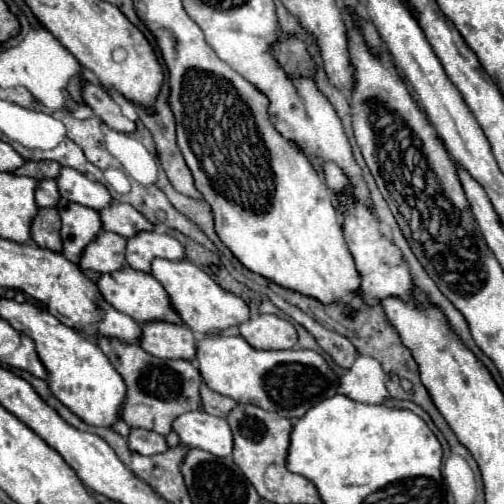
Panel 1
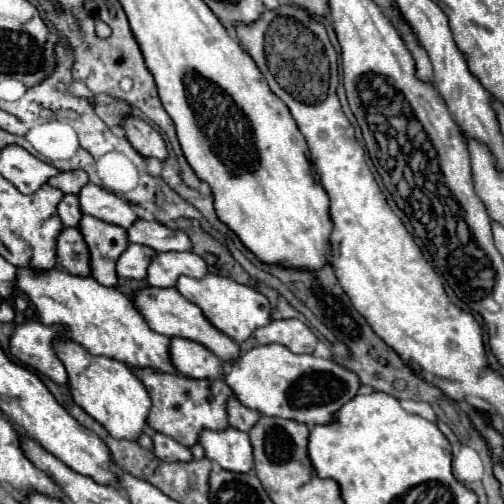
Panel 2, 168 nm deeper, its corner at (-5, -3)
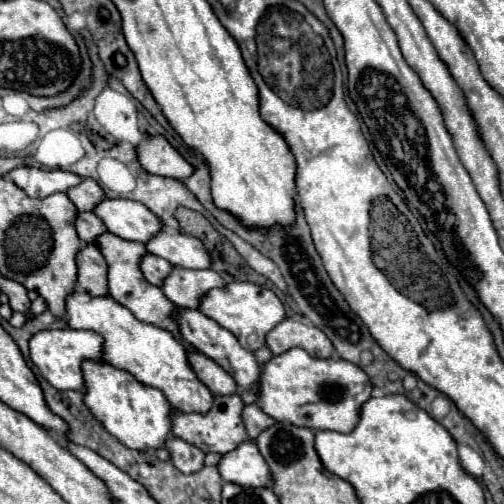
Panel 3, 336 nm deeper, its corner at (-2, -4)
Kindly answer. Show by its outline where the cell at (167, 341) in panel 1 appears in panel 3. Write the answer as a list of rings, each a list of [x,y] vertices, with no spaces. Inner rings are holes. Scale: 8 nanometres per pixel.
[[[190,352],[188,360],[190,360],[190,366],[196,372],[196,376],[214,394],[220,394],[220,396],[236,394],[236,380],[224,368],[220,368],[212,358],[208,358],[208,356],[200,354],[200,352]]]

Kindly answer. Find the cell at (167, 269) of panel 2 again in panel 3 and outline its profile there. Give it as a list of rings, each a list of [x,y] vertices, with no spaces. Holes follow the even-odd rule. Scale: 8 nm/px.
[[[174,268],[172,276],[162,286],[162,292],[178,306],[196,310],[200,298],[210,292],[212,288],[224,288],[226,282],[214,270],[188,270],[188,268]]]

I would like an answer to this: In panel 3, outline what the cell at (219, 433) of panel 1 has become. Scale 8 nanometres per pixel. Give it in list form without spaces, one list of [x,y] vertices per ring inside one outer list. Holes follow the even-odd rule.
[[[254,442],[240,444],[236,452],[228,452],[228,456],[222,456],[218,470],[226,482],[246,488],[272,488],[272,472]]]

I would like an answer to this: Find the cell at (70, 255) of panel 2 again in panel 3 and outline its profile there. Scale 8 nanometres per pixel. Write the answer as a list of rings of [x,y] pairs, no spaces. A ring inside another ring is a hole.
[[[86,244],[78,256],[78,286],[92,296],[110,296],[108,264],[96,246]]]

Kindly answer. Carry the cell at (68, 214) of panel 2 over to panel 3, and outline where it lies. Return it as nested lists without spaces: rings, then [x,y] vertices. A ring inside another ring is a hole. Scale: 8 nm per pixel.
[[[80,212],[80,214],[78,214],[76,230],[78,230],[80,238],[82,238],[86,244],[94,244],[94,246],[96,246],[98,236],[104,234],[104,232],[108,232],[108,228],[106,228],[106,224],[102,222],[102,218],[98,218],[98,216],[92,214],[92,212]]]

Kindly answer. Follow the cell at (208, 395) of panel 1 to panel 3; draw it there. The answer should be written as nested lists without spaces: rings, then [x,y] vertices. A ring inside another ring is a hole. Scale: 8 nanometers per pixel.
[[[258,404],[244,406],[244,426],[246,426],[248,436],[252,436],[254,440],[260,436],[260,432],[264,432],[270,426],[274,426],[274,422],[276,420],[270,418],[268,414],[264,414]]]

